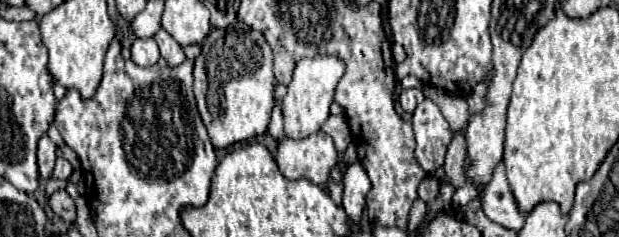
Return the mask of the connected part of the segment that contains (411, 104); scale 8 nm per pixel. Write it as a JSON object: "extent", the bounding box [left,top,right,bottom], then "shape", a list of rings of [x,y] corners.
{"extent":[401,88,423,112],"shape":[[[409,88],[409,90],[403,90],[403,92],[401,92],[401,106],[403,106],[405,112],[413,112],[415,106],[417,106],[421,100],[423,100],[423,94],[421,94],[421,90],[417,90],[417,88]]]}

